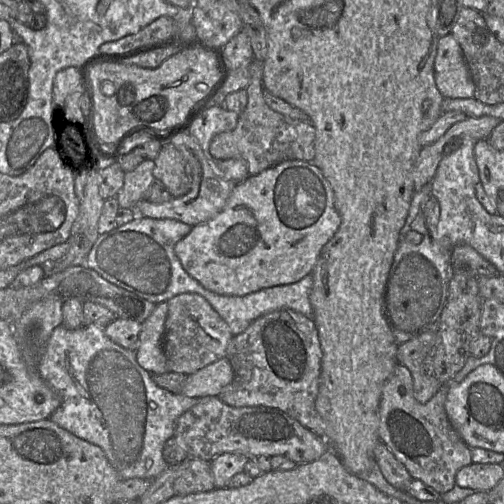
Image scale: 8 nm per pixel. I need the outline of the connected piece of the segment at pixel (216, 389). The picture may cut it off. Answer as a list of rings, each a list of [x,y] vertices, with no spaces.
[[[227,357],[221,358],[191,375],[187,375],[182,394],[187,397],[218,396],[233,379],[233,370]]]

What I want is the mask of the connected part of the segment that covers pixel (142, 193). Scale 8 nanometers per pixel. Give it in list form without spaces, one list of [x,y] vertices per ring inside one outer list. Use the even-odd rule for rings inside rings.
[[[145,160],[133,171],[125,173],[123,187],[116,195],[119,208],[133,208],[146,200],[150,186],[155,181],[154,165],[154,160]]]

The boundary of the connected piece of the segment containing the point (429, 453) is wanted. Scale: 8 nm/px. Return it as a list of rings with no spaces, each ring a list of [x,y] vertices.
[[[397,364],[393,374],[383,386],[379,408],[378,434],[380,441],[405,466],[413,479],[420,480],[440,494],[450,491],[455,486],[457,471],[472,463],[471,448],[460,438],[447,417],[445,401],[448,391],[449,384],[444,384],[428,402],[419,403],[414,397],[411,373],[405,366]]]

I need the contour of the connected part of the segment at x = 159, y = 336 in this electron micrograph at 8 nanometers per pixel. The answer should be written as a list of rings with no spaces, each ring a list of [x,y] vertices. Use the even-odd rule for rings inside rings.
[[[168,303],[155,305],[152,314],[142,323],[135,350],[139,365],[150,374],[164,374],[167,370],[163,352],[164,324],[168,312]]]

